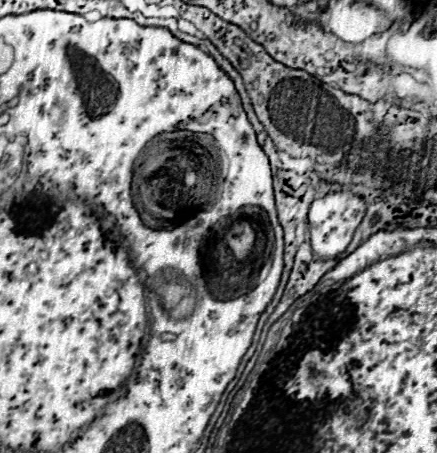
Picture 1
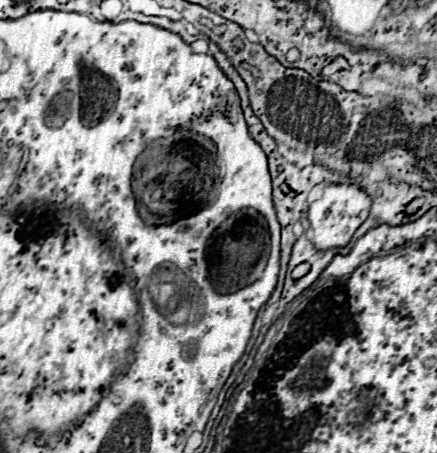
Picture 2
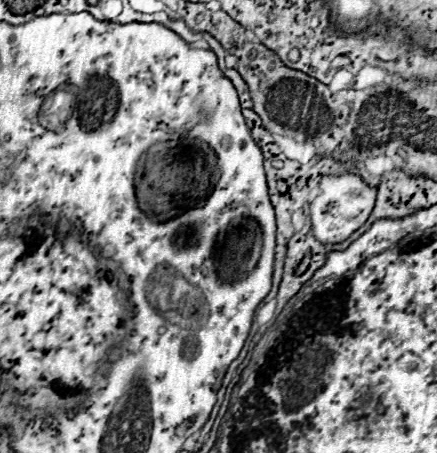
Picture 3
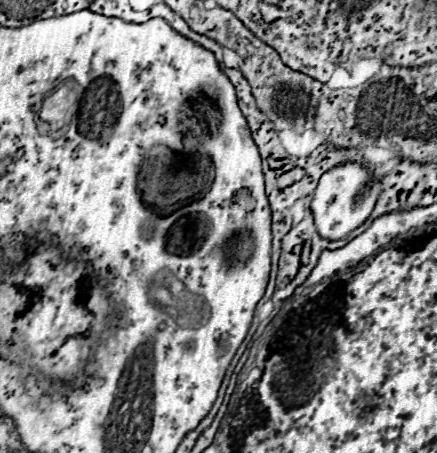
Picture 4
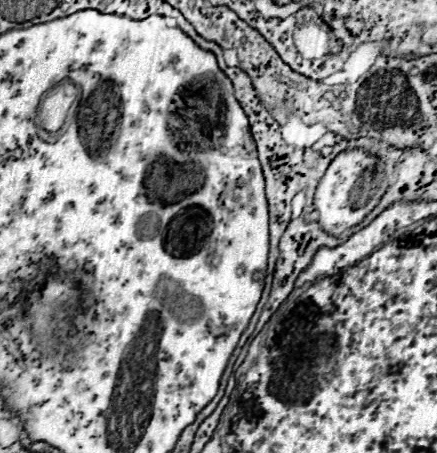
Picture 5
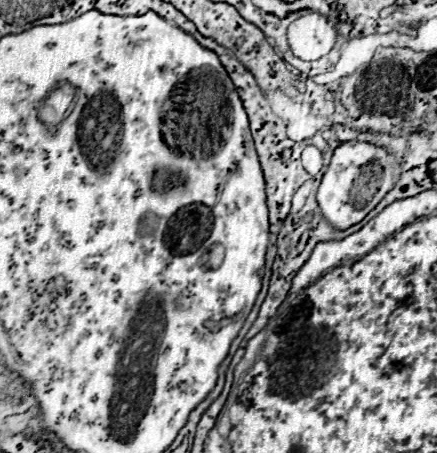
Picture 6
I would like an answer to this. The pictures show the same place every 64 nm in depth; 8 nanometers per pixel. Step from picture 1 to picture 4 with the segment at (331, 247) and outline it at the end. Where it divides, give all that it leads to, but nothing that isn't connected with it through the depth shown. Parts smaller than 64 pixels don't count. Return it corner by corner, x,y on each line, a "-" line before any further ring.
348,162
344,166
336,166
336,168
328,170
326,174
322,174
314,200
312,200
312,206
310,206
316,230
326,240
342,240
346,234
350,234
352,230
356,230
358,226
362,226
366,222
380,192
382,192
382,186
374,184
368,176
368,172
360,164

